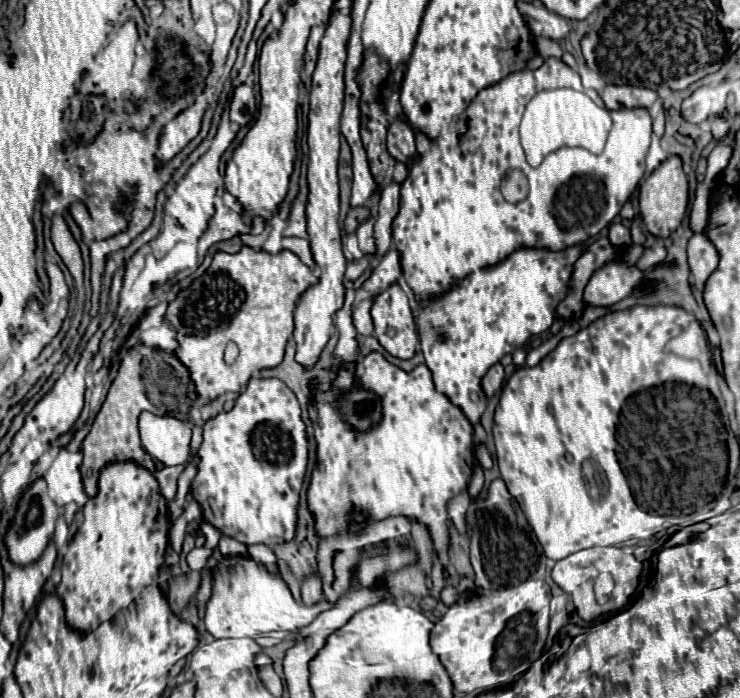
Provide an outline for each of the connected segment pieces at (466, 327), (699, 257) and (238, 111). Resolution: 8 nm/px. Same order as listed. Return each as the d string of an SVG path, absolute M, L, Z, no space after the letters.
M574 245L558 253L552 253L548 249L538 249L538 251L522 249L518 253L512 253L508 259L504 259L502 263L494 267L468 275L456 289L448 291L446 295L418 303L418 317L416 317L418 327L416 329L420 335L420 347L426 357L426 365L434 375L434 385L440 393L444 393L454 405L458 405L464 411L464 415L470 419L472 425L480 421L486 409L486 395L480 387L482 377L506 353L514 353L532 335L538 335L552 325L556 305L568 293L572 267L576 259L582 255L582 251L584 251L582 245Z
M696 233L688 241L688 267L694 277L694 287L702 289L710 273L718 265L718 253L704 233Z
M242 83L234 89L230 103L230 119L236 121L238 125L246 125L254 113L256 113L256 101L252 87L248 83Z

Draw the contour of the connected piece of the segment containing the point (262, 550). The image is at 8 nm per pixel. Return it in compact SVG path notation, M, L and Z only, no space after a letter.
M250 545L248 553L254 561L264 563L270 571L276 571L276 555L272 553L272 549L268 545Z

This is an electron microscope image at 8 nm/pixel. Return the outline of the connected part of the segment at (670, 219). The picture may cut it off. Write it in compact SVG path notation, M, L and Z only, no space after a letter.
M672 155L660 163L640 185L640 215L646 229L656 237L668 237L682 223L688 205L688 181L680 157Z

